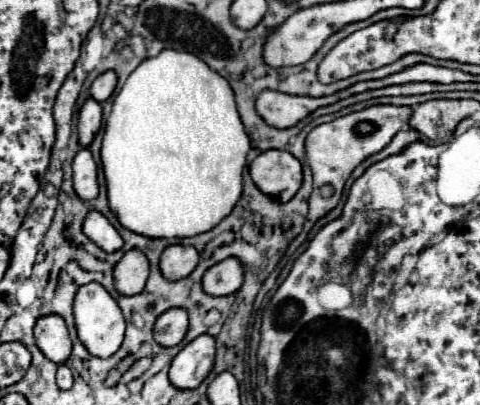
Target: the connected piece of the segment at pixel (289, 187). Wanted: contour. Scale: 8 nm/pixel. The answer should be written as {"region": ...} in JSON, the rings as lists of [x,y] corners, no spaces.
{"region":[[[269,149],[253,159],[249,173],[255,185],[269,197],[287,203],[301,187],[301,163],[287,151]]]}

